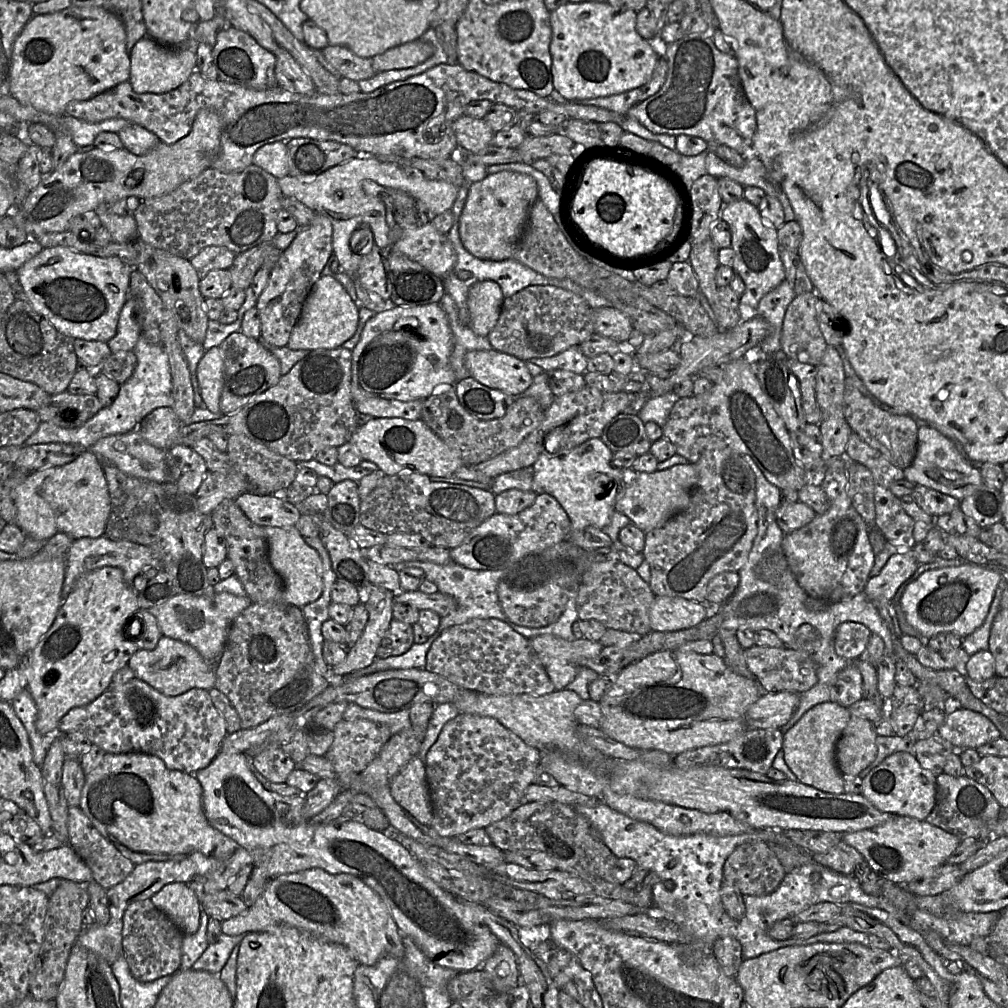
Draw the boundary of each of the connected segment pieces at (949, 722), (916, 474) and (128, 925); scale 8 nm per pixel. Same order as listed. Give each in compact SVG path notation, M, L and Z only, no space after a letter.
M964 707L946 714L938 734L957 749L976 749L1001 736L999 729L988 717Z
M921 424L918 428L917 452L911 465L903 470L903 476L917 486L931 488L959 501L983 484L977 465L966 458L957 443L926 424Z
M150 899L132 902L123 915L122 942L133 977L139 982L152 982L177 973L181 965L184 936L182 930Z

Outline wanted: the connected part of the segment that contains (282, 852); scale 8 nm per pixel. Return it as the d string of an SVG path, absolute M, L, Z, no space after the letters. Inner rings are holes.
M219 751L217 756L207 767L197 771L194 776L197 778L202 787L202 806L209 824L225 836L228 836L234 840L239 845L239 847L245 848L252 854L253 868L249 880L267 880L283 874L300 872L311 868L321 868L330 874L352 874L360 878L365 884L378 893L390 911L403 937L413 941L416 946L436 964L446 968L454 969L459 973L473 971L481 968L486 960L493 955L499 946L499 939L482 920L482 912L480 909L483 909L483 907L485 907L484 905L464 901L440 887L426 874L423 864L420 863L405 847L403 847L396 840L384 835L382 832L367 828L360 820L352 819L345 821L342 824L336 824L334 822L322 824L305 820L303 818L303 808L306 804L305 795L299 794L295 796L282 796L278 793L266 790L255 778L250 758L246 753L225 753Z

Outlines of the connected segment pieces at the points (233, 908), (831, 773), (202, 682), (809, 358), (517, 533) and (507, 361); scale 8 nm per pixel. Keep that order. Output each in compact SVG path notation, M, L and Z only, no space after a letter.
M228 889L205 896L200 905L209 917L220 922L238 916L248 908L241 897L235 896Z
M833 701L817 704L806 711L789 730L783 734L784 759L797 780L818 790L844 793L845 777L835 761L836 744L850 720L849 710Z
M162 636L153 650L139 650L129 659L127 665L133 670L135 678L142 680L166 696L178 696L190 689L200 688L207 691L215 688L215 665L205 660L199 652L187 643Z
M815 291L796 295L789 304L782 325L781 352L784 358L793 358L801 363L817 366L828 347L816 320L817 302Z
M538 493L531 506L514 514L496 512L472 531L462 543L450 549L452 561L475 570L501 570L530 554L540 554L545 549L567 539L571 522L563 507L551 495Z
M494 349L469 351L464 363L479 383L514 397L522 396L533 380L525 361Z

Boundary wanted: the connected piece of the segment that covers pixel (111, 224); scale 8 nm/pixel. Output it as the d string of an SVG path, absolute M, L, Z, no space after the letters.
M105 203L98 205L98 207L95 210L95 213L98 216L99 220L101 221L102 226L109 231L112 237L112 242L122 244L133 243L135 240L138 239L138 230L134 215L120 216L114 214L111 211L111 205Z

